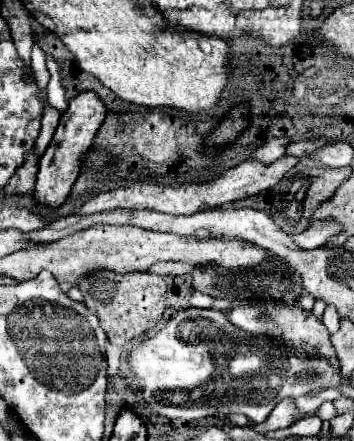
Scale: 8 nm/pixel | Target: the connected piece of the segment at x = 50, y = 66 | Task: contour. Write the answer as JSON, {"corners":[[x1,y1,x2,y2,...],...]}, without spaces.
{"corners":[[46,56,46,66,50,73,50,80,48,82,48,101,52,107,56,107,60,113,66,111,68,101,64,97,64,89,62,89,61,77,57,63,52,57]]}

